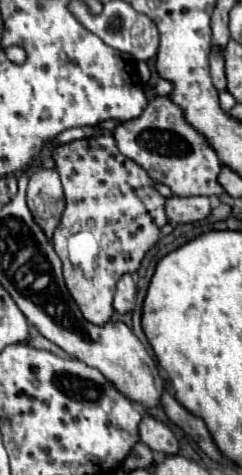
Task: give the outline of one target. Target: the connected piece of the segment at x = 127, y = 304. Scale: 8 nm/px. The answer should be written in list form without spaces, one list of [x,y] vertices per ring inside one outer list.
[[[130,274],[122,276],[114,294],[114,310],[118,314],[128,314],[134,308],[134,300],[136,300],[136,284],[132,280]]]

